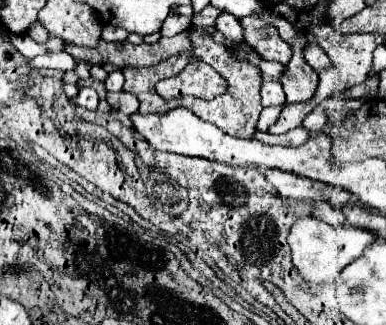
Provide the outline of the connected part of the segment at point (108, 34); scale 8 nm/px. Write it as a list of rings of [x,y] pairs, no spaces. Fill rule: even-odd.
[[[105,25],[103,31],[101,31],[101,39],[103,41],[123,41],[127,39],[127,31],[121,29],[121,27],[115,27],[115,25]]]

